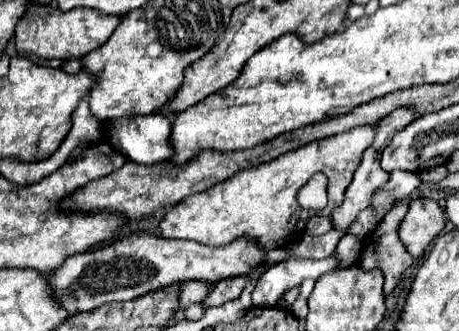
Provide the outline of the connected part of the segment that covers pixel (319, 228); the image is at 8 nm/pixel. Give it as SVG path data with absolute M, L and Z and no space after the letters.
M312 217L308 219L306 223L306 231L310 235L324 235L332 229L332 223L330 223L330 217Z

